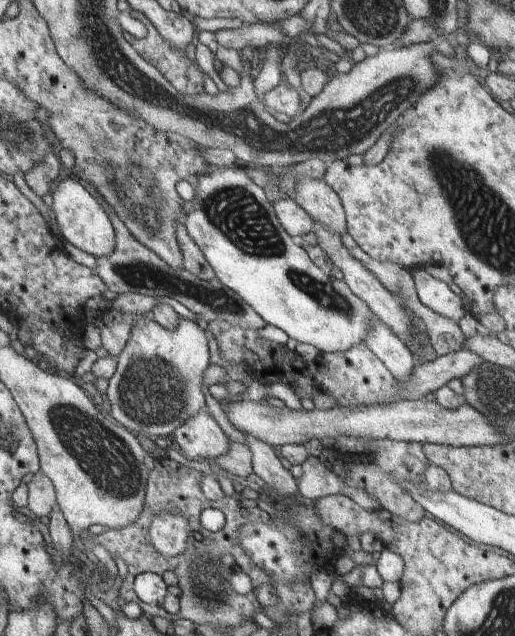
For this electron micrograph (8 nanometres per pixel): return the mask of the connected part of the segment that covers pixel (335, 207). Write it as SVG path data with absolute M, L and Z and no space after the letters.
M303 175L297 181L295 200L301 207L305 208L315 223L323 225L331 233L342 237L348 232L347 213L340 196L325 180L311 179Z

